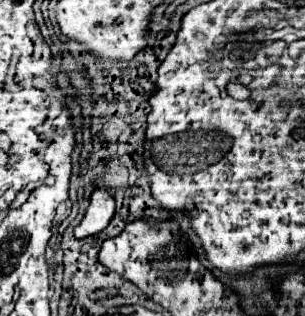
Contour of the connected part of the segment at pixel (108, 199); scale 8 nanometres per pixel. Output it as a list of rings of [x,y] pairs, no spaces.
[[[97,189],[91,195],[91,203],[87,207],[83,221],[75,227],[75,237],[83,239],[97,235],[111,223],[113,215],[115,215],[115,197],[107,189]]]

